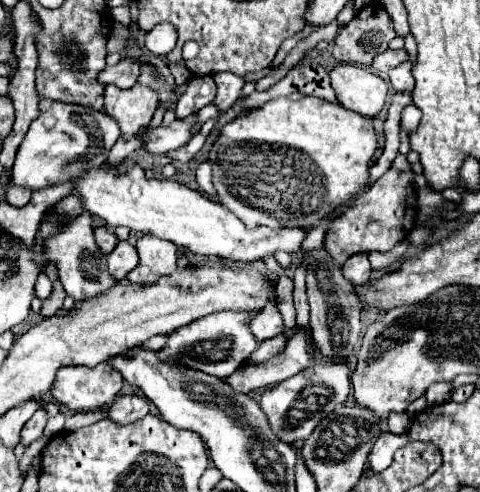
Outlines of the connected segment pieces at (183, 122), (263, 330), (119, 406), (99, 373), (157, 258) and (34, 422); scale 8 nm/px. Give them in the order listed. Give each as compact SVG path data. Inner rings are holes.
M198 113L194 117L190 115L188 119L176 119L168 127L160 125L160 127L152 129L144 137L146 149L152 153L168 153L168 151L176 151L176 149L188 145L192 139L192 127L196 125L196 119L198 119Z
M268 303L268 311L260 311L260 315L256 315L252 319L250 327L252 327L252 333L256 335L258 341L276 337L276 335L286 331L282 315L280 315L280 311L278 311L278 307L274 303Z
M120 395L106 411L108 419L116 425L130 425L148 415L148 399L140 395Z
M104 361L98 363L96 367L80 367L80 365L60 367L50 393L58 403L66 405L70 411L94 411L104 405L110 405L118 397L120 389L122 389L122 375L110 363Z
M140 235L136 241L140 263L128 273L130 283L154 283L162 275L176 271L178 247L154 235Z
M40 403L38 411L26 421L24 429L22 429L22 443L24 445L30 445L32 441L36 441L38 437L42 437L42 431L44 431L44 425L46 425L46 403Z

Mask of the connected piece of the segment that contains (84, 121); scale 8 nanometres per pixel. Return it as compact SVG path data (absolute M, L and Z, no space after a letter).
M52 103L48 111L32 121L12 167L12 185L28 189L46 189L58 183L76 181L84 171L106 161L108 151L118 141L118 123L102 111L92 111L80 105Z

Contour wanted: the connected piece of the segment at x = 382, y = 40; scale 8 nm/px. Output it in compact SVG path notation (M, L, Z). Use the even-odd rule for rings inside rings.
M368 5L336 37L332 53L338 61L370 65L378 53L388 49L396 31L382 5Z

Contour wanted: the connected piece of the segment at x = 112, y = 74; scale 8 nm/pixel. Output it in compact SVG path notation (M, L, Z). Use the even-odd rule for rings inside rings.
M122 59L118 65L114 67L106 67L100 75L98 75L98 83L102 85L116 85L120 89L130 89L136 83L140 69L132 59Z

